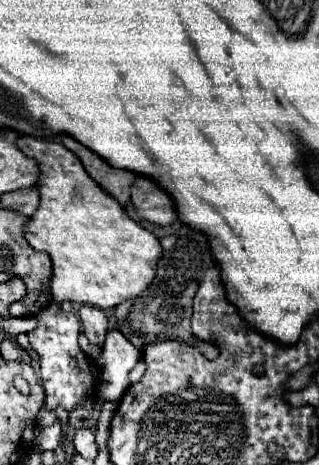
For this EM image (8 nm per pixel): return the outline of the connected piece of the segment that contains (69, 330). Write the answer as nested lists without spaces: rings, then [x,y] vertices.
[[[51,303],[45,311],[41,311],[37,317],[37,327],[27,333],[31,347],[41,357],[41,381],[45,387],[45,407],[53,411],[57,405],[65,407],[67,411],[73,411],[75,405],[85,403],[95,389],[97,381],[97,367],[91,359],[85,357],[85,353],[79,349],[77,337],[81,333],[81,325],[77,315],[71,311],[63,311],[57,303]]]

